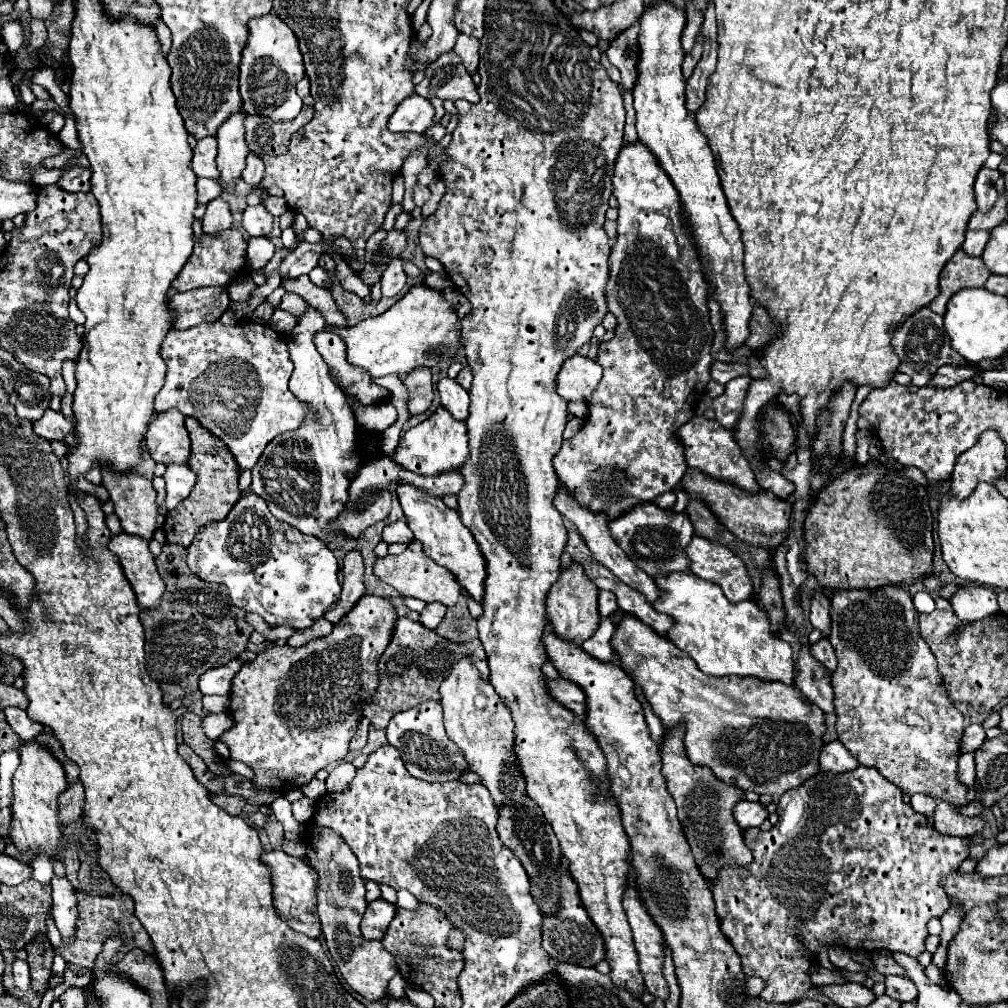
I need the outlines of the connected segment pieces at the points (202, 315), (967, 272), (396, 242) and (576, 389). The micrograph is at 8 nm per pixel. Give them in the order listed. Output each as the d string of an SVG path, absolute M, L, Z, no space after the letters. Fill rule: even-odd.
M206 286L188 292L176 292L170 296L170 304L178 312L174 328L186 330L204 320L216 320L216 316L222 316L230 306L230 296L228 288Z
M962 248L948 260L940 274L940 294L928 304L928 308L940 316L946 314L948 300L964 288L982 288L984 280L988 280L990 270L986 268L982 258L968 256Z
M396 228L388 232L378 230L366 240L366 266L364 272L360 272L360 276L368 286L374 286L374 282L380 280L380 276L388 268L388 262L404 252L406 240L408 240L406 230Z
M574 356L564 364L564 370L558 376L558 392L568 402L588 402L596 384L602 378L602 368L592 358Z

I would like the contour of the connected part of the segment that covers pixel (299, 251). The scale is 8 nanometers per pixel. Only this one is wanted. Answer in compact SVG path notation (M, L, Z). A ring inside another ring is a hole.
M300 242L298 248L294 248L280 264L280 276L282 278L298 278L302 274L308 274L316 264L320 254L326 252L322 244L310 244Z

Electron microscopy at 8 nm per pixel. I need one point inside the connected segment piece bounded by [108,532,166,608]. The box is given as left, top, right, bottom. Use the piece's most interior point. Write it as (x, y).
(137, 561)

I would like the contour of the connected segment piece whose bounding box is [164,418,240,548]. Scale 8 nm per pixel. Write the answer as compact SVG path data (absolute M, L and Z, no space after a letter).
M186 418L186 430L190 432L192 440L192 452L188 458L188 468L196 474L196 486L192 488L190 496L182 500L172 512L168 512L166 522L164 522L164 532L166 532L166 542L168 544L178 544L188 548L194 534L208 522L212 520L224 520L226 514L232 510L232 506L240 498L240 488L238 488L238 478L240 478L240 466L228 446L216 438L212 432L204 430L202 424L194 418Z

